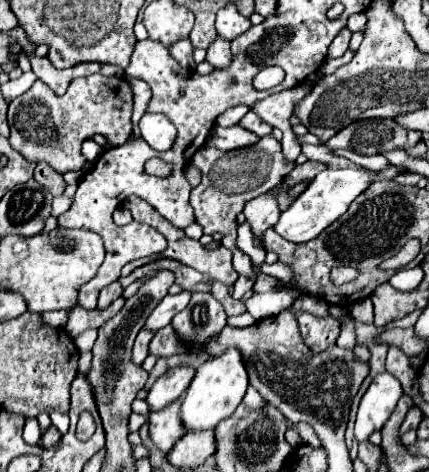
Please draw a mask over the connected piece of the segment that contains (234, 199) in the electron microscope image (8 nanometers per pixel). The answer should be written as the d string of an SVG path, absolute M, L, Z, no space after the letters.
M265 136L253 146L221 152L213 148L211 144L201 146L201 150L193 156L191 166L197 166L203 172L203 180L199 186L191 190L191 206L195 208L195 220L203 226L205 234L223 232L221 244L233 252L233 268L237 274L249 278L251 282L257 280L255 272L251 270L251 258L235 248L237 238L237 214L243 210L245 202L249 202L255 196L265 194L273 186L277 186L293 168L293 162L287 162L281 152L281 142L275 136Z

